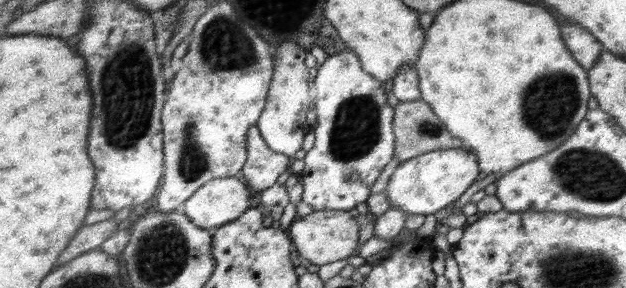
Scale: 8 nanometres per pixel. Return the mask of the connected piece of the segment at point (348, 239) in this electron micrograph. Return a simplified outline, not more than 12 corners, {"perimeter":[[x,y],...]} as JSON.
{"perimeter":[[314,210],[288,231],[314,265],[346,259],[359,223],[349,211]]}

